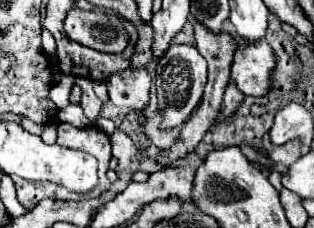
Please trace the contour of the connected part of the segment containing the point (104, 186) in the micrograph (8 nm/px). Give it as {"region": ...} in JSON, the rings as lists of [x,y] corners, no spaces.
{"region":[[[59,123],[57,143],[63,147],[81,149],[99,161],[99,187],[87,193],[87,199],[97,199],[101,197],[101,193],[109,191],[111,181],[107,179],[107,171],[109,171],[109,161],[111,161],[111,141],[107,133],[103,133],[95,125],[73,127],[69,123]]]}

